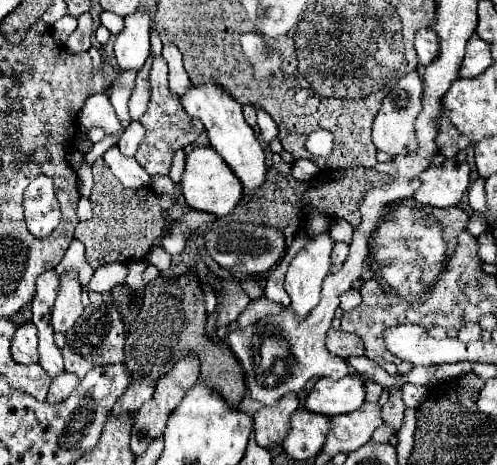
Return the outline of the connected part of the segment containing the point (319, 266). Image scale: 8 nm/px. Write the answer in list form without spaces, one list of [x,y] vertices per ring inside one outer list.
[[[323,232],[311,238],[289,264],[285,290],[291,298],[289,308],[295,312],[297,320],[303,320],[319,302],[321,282],[331,268],[331,248],[333,240],[329,232]]]

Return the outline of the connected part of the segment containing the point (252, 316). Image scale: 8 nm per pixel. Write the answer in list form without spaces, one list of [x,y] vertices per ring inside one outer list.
[[[263,296],[263,298],[257,298],[257,300],[251,300],[249,306],[239,314],[239,318],[237,318],[237,328],[243,330],[243,328],[247,328],[249,324],[255,324],[257,320],[261,320],[261,318],[265,318],[265,316],[269,316],[269,314],[279,314],[281,310],[283,310],[281,304],[275,304],[275,302],[267,300],[265,296]]]

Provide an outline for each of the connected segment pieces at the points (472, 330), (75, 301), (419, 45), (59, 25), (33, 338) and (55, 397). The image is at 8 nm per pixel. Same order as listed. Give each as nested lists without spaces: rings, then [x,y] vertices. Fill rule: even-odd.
[[[469,324],[469,328],[461,328],[459,330],[459,340],[461,342],[473,342],[481,336],[481,328],[477,324]]]
[[[73,272],[63,274],[59,296],[55,300],[53,314],[51,314],[51,326],[55,332],[65,334],[81,314],[83,314],[81,284]]]
[[[427,28],[427,30],[419,30],[415,36],[415,50],[419,56],[419,66],[427,66],[437,58],[439,52],[439,38],[437,34]]]
[[[63,16],[53,24],[53,40],[57,40],[57,44],[65,44],[65,40],[75,32],[75,28],[77,28],[77,18]]]
[[[31,322],[17,328],[13,340],[11,340],[11,356],[19,364],[33,364],[39,362],[37,352],[37,328],[33,328]]]
[[[63,372],[61,376],[53,378],[53,384],[49,388],[49,394],[47,394],[47,402],[49,404],[59,404],[63,402],[65,398],[71,396],[71,392],[77,388],[77,376],[69,376],[69,372]]]

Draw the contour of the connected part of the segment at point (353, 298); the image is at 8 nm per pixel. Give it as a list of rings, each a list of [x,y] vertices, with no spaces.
[[[351,288],[351,290],[343,292],[339,296],[339,300],[341,300],[341,310],[347,312],[347,310],[353,310],[353,308],[357,308],[361,304],[361,294],[359,294],[359,290]]]

